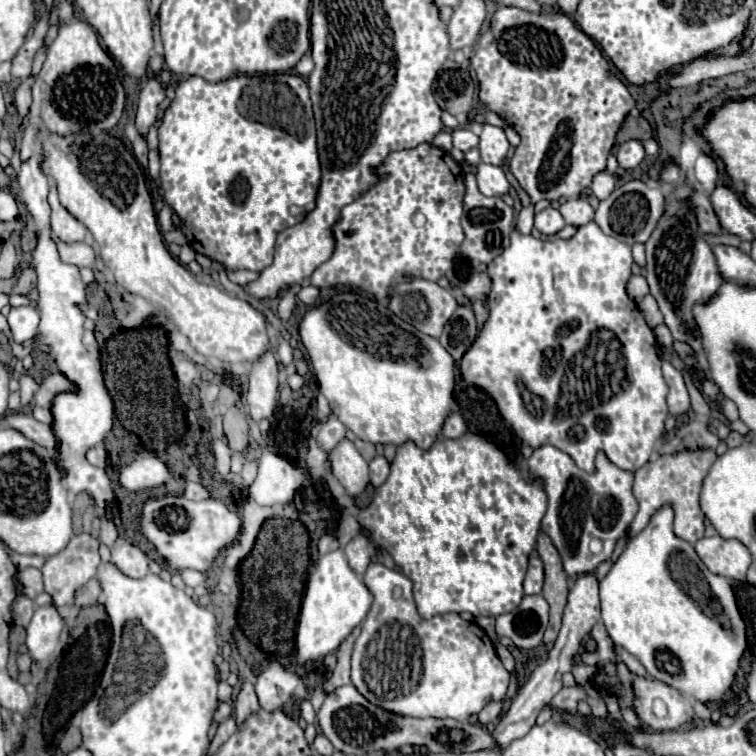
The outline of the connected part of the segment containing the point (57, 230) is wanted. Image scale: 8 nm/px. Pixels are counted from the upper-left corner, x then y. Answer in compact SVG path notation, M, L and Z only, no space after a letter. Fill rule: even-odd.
M50 189L48 203L52 207L52 233L66 243L82 241L86 235L86 227L80 221L76 221L76 217L72 217L72 213L64 209L64 205L60 205L56 189Z

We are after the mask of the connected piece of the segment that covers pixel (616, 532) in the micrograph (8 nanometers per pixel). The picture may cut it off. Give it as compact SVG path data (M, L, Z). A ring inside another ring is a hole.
M554 445L534 449L527 463L530 475L544 481L544 489L548 493L548 511L542 519L542 531L550 535L552 543L560 551L564 571L570 579L594 571L612 555L616 541L624 535L624 529L632 523L638 511L638 503L632 495L634 473L616 467L604 455L598 455L596 459L596 473L586 473L576 467L572 457ZM594 541L600 541L602 549L594 551Z

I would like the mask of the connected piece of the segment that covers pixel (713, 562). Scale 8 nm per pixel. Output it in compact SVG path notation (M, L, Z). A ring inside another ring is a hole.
M720 535L704 537L694 547L712 573L734 581L742 581L750 563L754 561L746 545L742 545L736 539L724 539Z

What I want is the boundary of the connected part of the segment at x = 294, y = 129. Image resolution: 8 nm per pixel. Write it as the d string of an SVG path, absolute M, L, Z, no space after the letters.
M192 75L178 83L176 97L162 115L158 139L160 181L166 203L180 217L190 247L230 271L262 271L268 267L274 257L276 235L300 223L314 209L320 161L308 85L300 75L232 75L216 83Z

